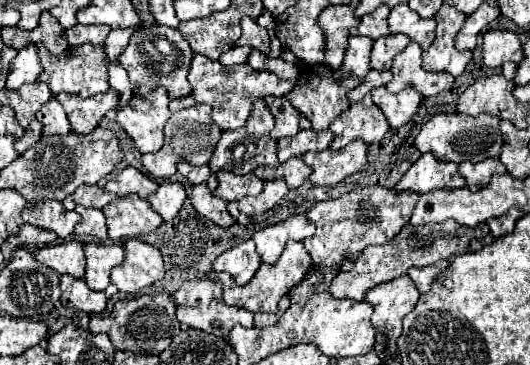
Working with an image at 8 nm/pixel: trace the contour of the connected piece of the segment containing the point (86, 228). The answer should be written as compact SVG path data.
M76 207L76 213L82 215L82 221L74 227L76 235L92 235L98 237L98 241L108 239L108 227L104 213L100 209L88 209L88 207Z

